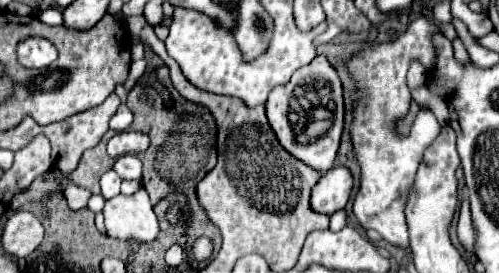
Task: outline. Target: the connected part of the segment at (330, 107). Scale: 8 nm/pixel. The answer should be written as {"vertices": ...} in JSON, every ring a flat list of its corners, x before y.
{"vertices":[[316,56,310,64,294,72,286,84,276,86,266,100,266,118,290,156,322,174,328,172,334,166,344,120,342,84,330,62,324,56]]}

